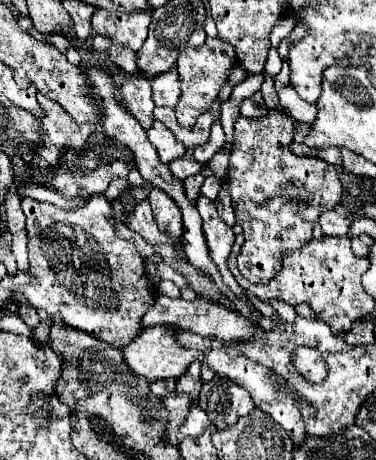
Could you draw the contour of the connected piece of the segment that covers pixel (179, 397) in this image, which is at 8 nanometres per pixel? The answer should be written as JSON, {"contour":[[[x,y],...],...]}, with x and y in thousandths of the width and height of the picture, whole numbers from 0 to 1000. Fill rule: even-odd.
{"contour":[[[463,852],[463,857],[436,865],[436,883],[447,887],[447,952],[457,965],[463,965],[463,957],[479,961],[479,952],[468,952],[468,948],[479,948],[473,930],[495,913],[495,900],[511,883],[511,870],[484,852]]]}

